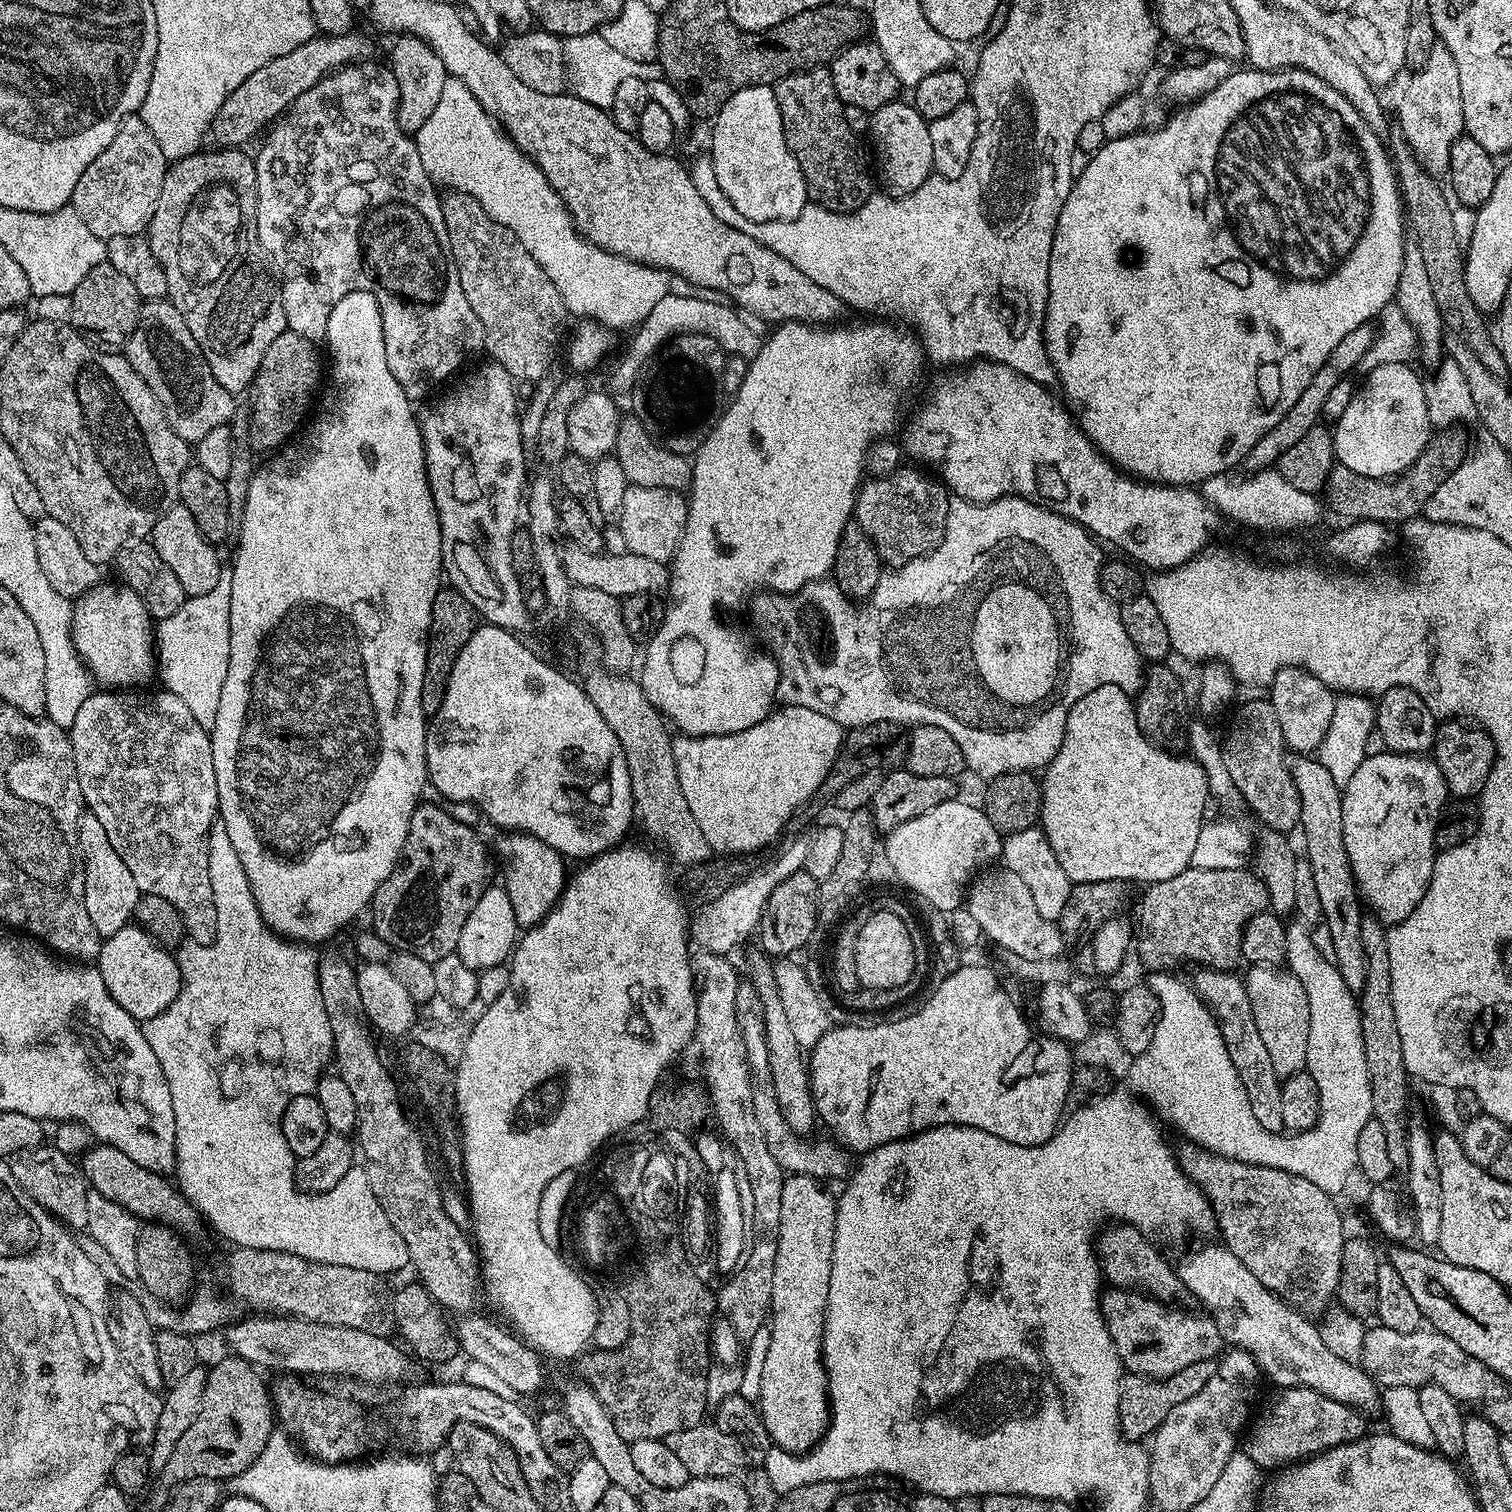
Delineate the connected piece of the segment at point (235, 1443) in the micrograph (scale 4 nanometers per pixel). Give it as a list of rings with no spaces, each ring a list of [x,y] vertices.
[[[227,1355],[213,1368],[207,1369],[208,1377],[202,1390],[202,1406],[198,1406],[198,1418],[194,1418],[186,1434],[182,1434],[166,1466],[158,1469],[160,1485],[151,1489],[152,1504],[156,1510],[163,1509],[172,1489],[179,1488],[187,1480],[227,1482],[254,1466],[258,1454],[266,1450],[266,1442],[274,1431],[274,1400],[270,1388],[264,1385],[257,1365],[246,1362],[241,1356]]]

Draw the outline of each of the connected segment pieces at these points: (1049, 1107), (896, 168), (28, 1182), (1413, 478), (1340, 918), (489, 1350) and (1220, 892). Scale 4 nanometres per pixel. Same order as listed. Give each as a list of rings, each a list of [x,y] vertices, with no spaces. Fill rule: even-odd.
[[[970,962],[965,968],[949,971],[944,978],[947,983],[931,989],[932,1004],[928,1004],[928,1008],[924,1008],[920,1016],[912,1016],[912,1020],[904,1020],[904,1024],[896,1024],[891,1018],[885,1019],[884,1024],[841,1023],[839,1026],[830,1027],[810,1050],[806,1060],[806,1071],[808,1084],[812,1088],[812,1105],[816,1107],[819,1123],[825,1124],[833,1132],[829,1133],[853,1153],[873,1152],[878,1146],[886,1146],[895,1140],[904,1140],[908,1136],[916,1135],[917,1132],[925,1132],[928,1128],[937,1128],[943,1124],[974,1126],[1006,1142],[1014,1142],[1018,1146],[1027,1148],[1044,1144],[1060,1127],[1062,1117],[1065,1115],[1064,1103],[1069,1103],[1072,1091],[1073,1049],[1065,1041],[1057,1040],[1051,1034],[1039,1036],[1034,1029],[1028,1028],[1023,1014],[1016,1009],[1015,1002],[1008,997],[1007,990],[1000,985],[1000,980],[991,967],[988,967],[985,972],[980,972],[980,962]]]
[[[900,103],[887,104],[871,113],[870,137],[876,143],[876,156],[880,159],[879,179],[880,176],[884,179],[892,196],[909,196],[933,175],[934,154],[930,147],[929,121],[924,120],[911,103]]]
[[[48,1147],[27,1148],[13,1154],[10,1163],[14,1178],[18,1182],[18,1186],[22,1186],[25,1194],[34,1202],[38,1202],[38,1206],[45,1208],[48,1215],[56,1217],[69,1229],[87,1229],[86,1194],[90,1190],[88,1181],[84,1179],[84,1174],[75,1159],[71,1160],[66,1153]]]
[[[1454,428],[1437,431],[1415,462],[1395,478],[1371,480],[1337,464],[1330,470],[1328,481],[1324,483],[1322,496],[1327,507],[1331,511],[1333,508],[1338,515],[1345,516],[1345,521],[1348,522],[1377,520],[1379,524],[1395,526],[1396,523],[1399,525],[1401,522],[1417,519],[1423,513],[1424,504],[1432,497],[1434,490],[1465,458],[1464,438],[1457,430]]]
[[[1296,754],[1291,757],[1288,769],[1290,774],[1294,778],[1294,786],[1298,786],[1298,798],[1302,802],[1302,814],[1300,815],[1300,828],[1302,833],[1304,832],[1304,852],[1303,855],[1310,862],[1310,870],[1314,873],[1314,886],[1318,889],[1318,902],[1322,902],[1322,924],[1323,927],[1328,927],[1328,940],[1332,943],[1332,950],[1330,949],[1331,959],[1334,961],[1335,966],[1342,974],[1342,979],[1346,982],[1346,986],[1350,991],[1355,994],[1359,994],[1366,986],[1366,946],[1362,946],[1362,922],[1365,918],[1365,913],[1360,912],[1362,909],[1362,897],[1356,886],[1356,879],[1352,873],[1352,867],[1350,866],[1350,858],[1346,854],[1346,842],[1344,841],[1344,835],[1342,834],[1342,788],[1341,785],[1334,782],[1334,778],[1330,778],[1329,772],[1326,771],[1326,766],[1322,766],[1319,759],[1313,758],[1308,754]]]
[[[474,1314],[465,1315],[460,1325],[456,1324],[454,1331],[456,1340],[460,1343],[461,1353],[469,1356],[476,1364],[481,1364],[494,1379],[497,1385],[503,1386],[509,1393],[521,1392],[528,1396],[536,1392],[544,1384],[544,1368],[542,1357],[535,1348],[525,1344],[519,1336],[513,1334],[507,1327],[499,1328],[492,1320]],[[508,1388],[509,1389],[508,1389]],[[512,1391],[512,1392],[511,1392]]]
[[[1188,867],[1182,874],[1165,882],[1149,885],[1143,892],[1140,906],[1142,940],[1138,942],[1141,963],[1150,970],[1159,970],[1178,962],[1194,962],[1196,966],[1231,971],[1241,961],[1241,938],[1248,920],[1265,911],[1268,905],[1268,892],[1265,883],[1248,874],[1245,869],[1206,870]]]

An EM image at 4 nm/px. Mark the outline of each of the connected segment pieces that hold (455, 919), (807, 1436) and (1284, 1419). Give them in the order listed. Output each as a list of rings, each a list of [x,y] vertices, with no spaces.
[[[417,803],[410,818],[406,842],[400,851],[400,860],[394,870],[378,886],[372,896],[371,931],[389,944],[392,950],[418,954],[426,962],[436,964],[439,959],[455,953],[458,938],[462,938],[462,926],[470,918],[470,910],[478,903],[478,898],[489,888],[492,868],[488,865],[488,848],[480,841],[480,836],[468,824],[463,824],[456,816],[451,816],[436,804]]]
[[[789,1175],[782,1186],[782,1214],[778,1226],[778,1250],[774,1258],[770,1327],[767,1329],[768,1349],[760,1364],[760,1417],[773,1445],[793,1454],[809,1452],[824,1437],[830,1419],[828,1375],[824,1369],[824,1319],[834,1254],[837,1197],[831,1196],[824,1188],[827,1187],[813,1176],[794,1175]]]
[[[1286,1388],[1279,1395],[1261,1414],[1260,1421],[1251,1425],[1252,1433],[1248,1436],[1248,1456],[1262,1470],[1283,1469],[1339,1444],[1351,1444],[1365,1435],[1366,1416],[1359,1408],[1334,1402],[1334,1398],[1326,1398],[1326,1394],[1318,1394],[1309,1388]]]

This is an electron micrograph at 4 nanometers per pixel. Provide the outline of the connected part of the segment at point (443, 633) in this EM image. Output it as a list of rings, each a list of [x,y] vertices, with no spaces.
[[[451,586],[441,587],[432,603],[432,617],[428,627],[428,649],[426,650],[426,674],[422,678],[422,710],[431,718],[446,698],[446,686],[450,682],[450,670],[462,654],[462,646],[470,642],[470,634],[478,627],[478,613],[465,596]]]

